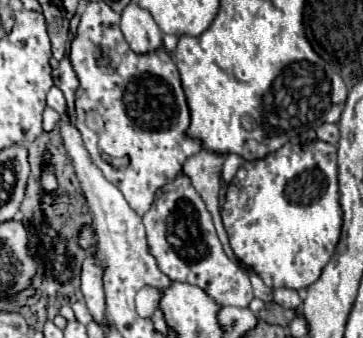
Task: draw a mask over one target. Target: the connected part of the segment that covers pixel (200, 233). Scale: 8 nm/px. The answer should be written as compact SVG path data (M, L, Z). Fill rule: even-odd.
M179 177L175 183L163 187L161 195L155 199L155 205L143 215L147 229L147 241L151 253L155 255L159 269L173 281L197 285L203 289L217 305L235 305L249 307L253 299L253 287L249 275L233 263L215 233L211 213L207 211L203 199L191 185L189 177Z

